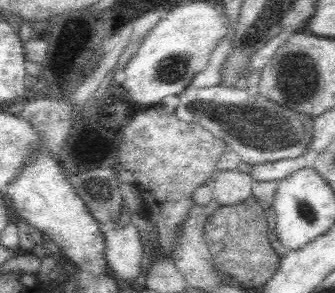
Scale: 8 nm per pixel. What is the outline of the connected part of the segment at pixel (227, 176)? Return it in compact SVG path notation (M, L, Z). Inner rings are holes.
M222 170L212 182L212 194L220 206L234 206L254 194L252 184L254 180L250 174L240 170Z

